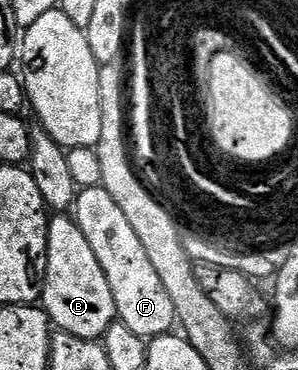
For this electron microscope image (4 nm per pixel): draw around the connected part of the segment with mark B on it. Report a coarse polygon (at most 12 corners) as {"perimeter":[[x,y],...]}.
{"perimeter":[[72,215],[49,220],[39,304],[100,341],[115,298]]}

